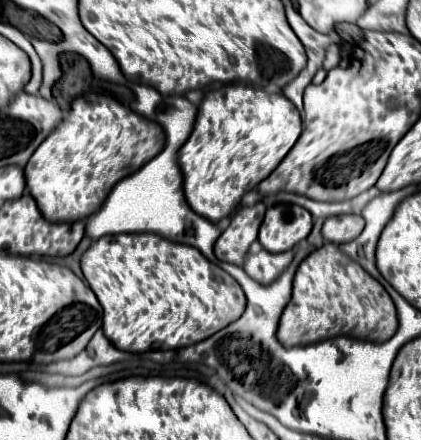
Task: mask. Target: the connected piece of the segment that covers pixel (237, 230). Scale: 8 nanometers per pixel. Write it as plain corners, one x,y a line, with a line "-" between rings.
257,202
253,206
241,206
233,216
231,224
223,230
223,234
215,242
217,260
243,266
249,246
257,240
263,214
265,214
263,202

